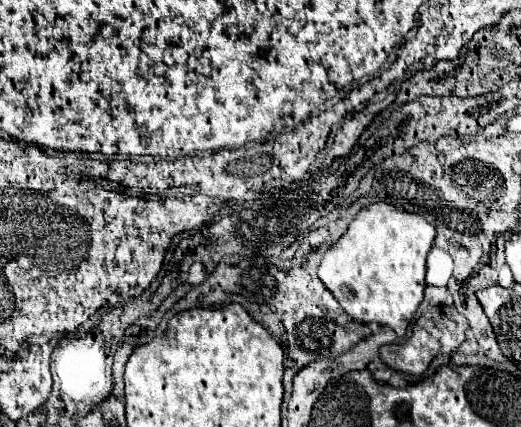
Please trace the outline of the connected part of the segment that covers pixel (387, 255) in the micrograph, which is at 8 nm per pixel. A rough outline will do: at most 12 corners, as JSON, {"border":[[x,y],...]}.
{"border":[[376,202],[318,276],[354,320],[404,336],[436,228]]}

